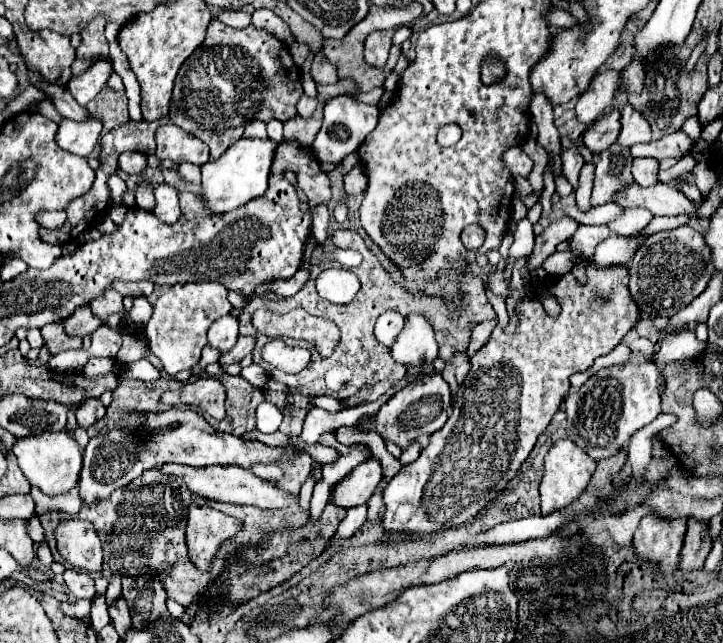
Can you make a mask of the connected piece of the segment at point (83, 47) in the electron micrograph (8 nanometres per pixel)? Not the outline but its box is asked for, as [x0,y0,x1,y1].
[76,15,108,57]

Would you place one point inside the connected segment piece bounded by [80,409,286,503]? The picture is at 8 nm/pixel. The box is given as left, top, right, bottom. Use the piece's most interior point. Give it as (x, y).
(111, 460)

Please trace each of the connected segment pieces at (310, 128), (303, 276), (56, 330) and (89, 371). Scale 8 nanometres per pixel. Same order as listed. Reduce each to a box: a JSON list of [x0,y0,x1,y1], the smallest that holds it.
[[284,101,324,147],[253,269,309,297],[44,321,82,355],[83,357,115,377]]

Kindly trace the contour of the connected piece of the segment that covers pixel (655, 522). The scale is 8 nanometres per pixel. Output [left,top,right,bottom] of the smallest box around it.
[634,513,686,571]

